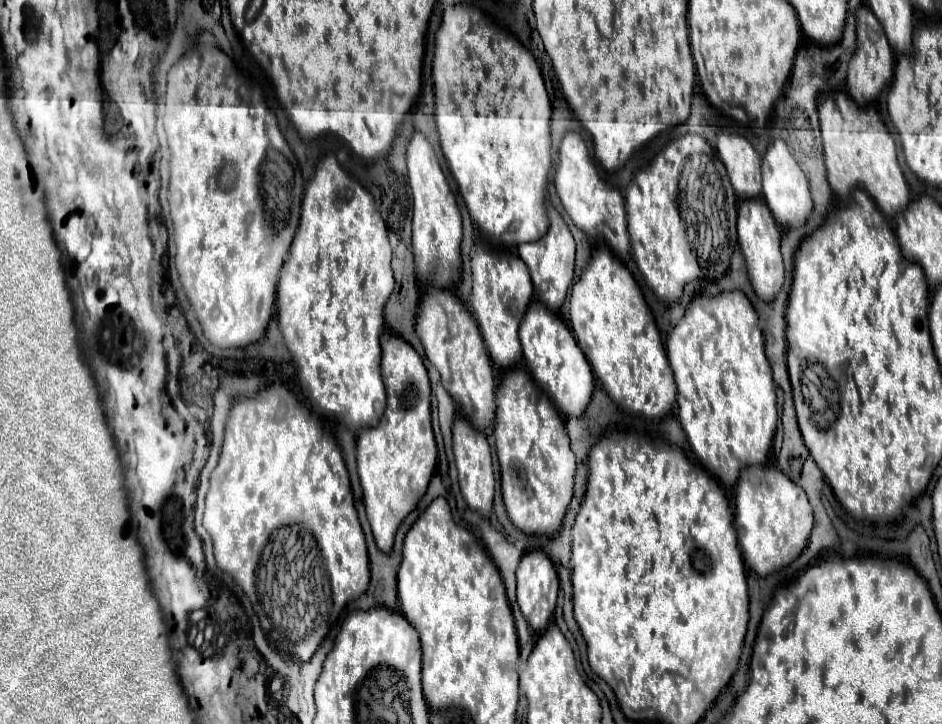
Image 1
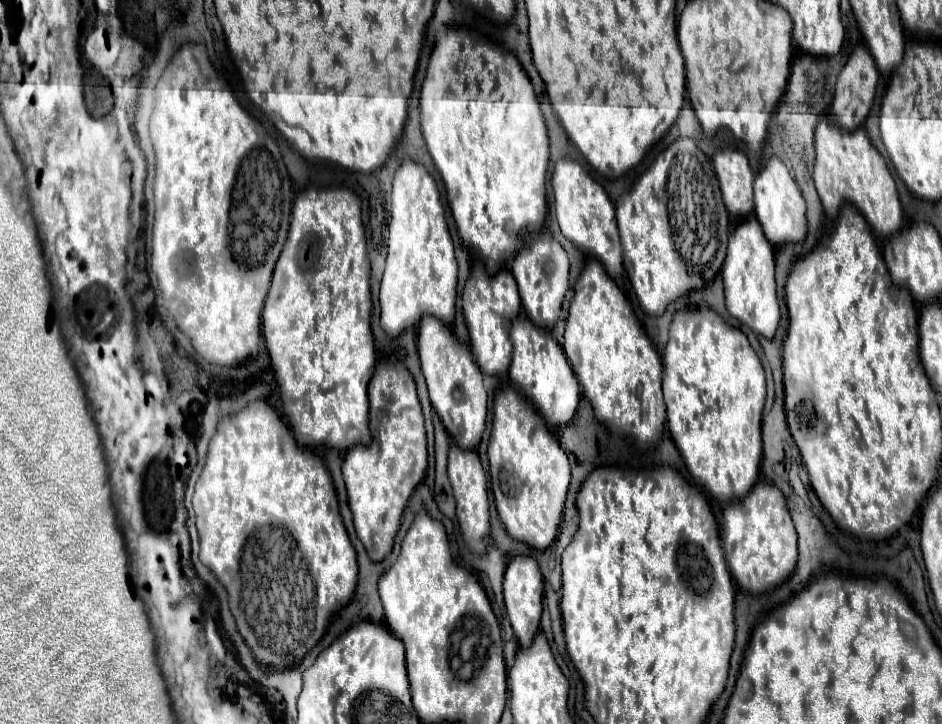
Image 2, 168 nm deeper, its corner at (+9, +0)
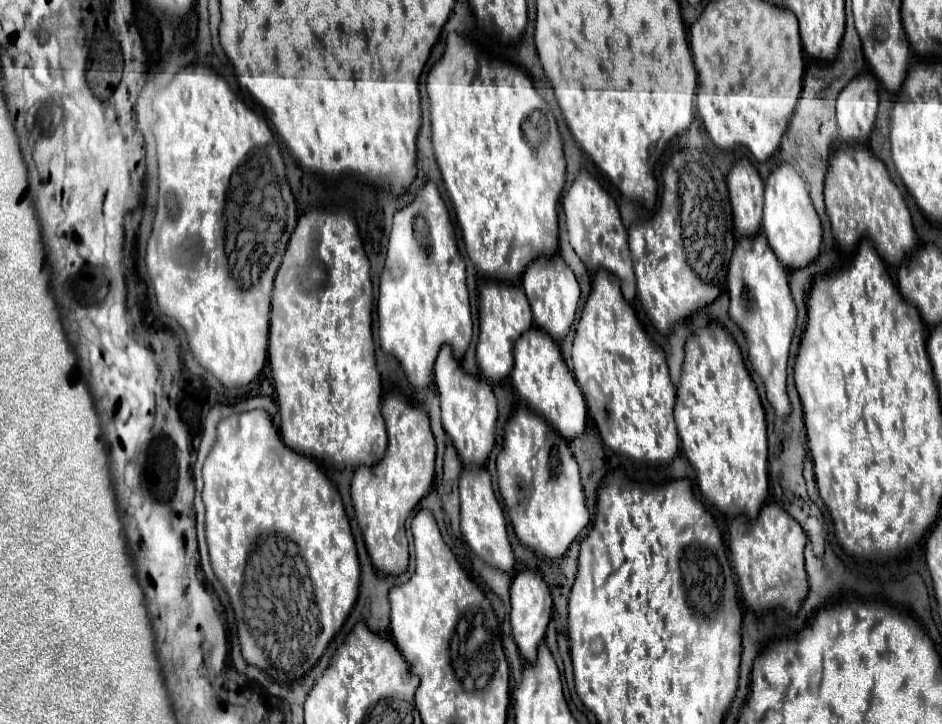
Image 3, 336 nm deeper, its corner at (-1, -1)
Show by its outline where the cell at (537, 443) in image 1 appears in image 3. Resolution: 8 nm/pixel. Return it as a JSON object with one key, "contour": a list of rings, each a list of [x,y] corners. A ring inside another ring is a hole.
{"contour":[[[519,407],[505,425],[505,445],[497,457],[497,481],[519,541],[549,561],[563,559],[573,539],[589,523],[579,467],[567,441],[555,435],[545,419]]]}

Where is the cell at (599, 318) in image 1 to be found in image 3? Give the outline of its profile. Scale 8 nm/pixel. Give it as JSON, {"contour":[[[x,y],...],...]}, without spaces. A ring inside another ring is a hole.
{"contour":[[[599,269],[593,277],[591,295],[583,307],[579,327],[573,339],[573,375],[583,391],[589,415],[593,417],[599,435],[607,449],[627,455],[633,461],[671,463],[679,453],[679,435],[673,421],[676,390],[669,379],[669,369],[661,347],[657,347],[639,325],[635,311],[619,291],[619,279],[609,271]]]}

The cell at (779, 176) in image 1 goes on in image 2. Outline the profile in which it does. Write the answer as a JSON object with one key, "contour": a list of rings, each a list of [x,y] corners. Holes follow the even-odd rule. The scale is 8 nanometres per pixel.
{"contour":[[[771,156],[765,168],[755,178],[755,214],[765,230],[765,236],[775,246],[783,246],[787,242],[801,242],[801,238],[805,238],[805,200],[791,172],[777,156]]]}

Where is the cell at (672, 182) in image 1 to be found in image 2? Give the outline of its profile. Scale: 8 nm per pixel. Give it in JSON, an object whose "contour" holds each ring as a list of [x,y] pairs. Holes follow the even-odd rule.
{"contour":[[[679,138],[665,152],[661,152],[651,168],[633,184],[633,188],[621,196],[615,210],[623,246],[625,272],[633,284],[641,308],[647,314],[663,314],[665,308],[679,296],[689,290],[707,286],[719,274],[727,252],[729,212],[723,204],[713,164],[695,146],[693,140]],[[695,210],[701,210],[701,228],[695,224]]]}

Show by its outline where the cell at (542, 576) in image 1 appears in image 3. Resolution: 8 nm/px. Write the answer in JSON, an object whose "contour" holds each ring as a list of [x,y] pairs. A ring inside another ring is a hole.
{"contour":[[[537,569],[531,571],[521,571],[513,577],[511,583],[511,631],[513,631],[513,639],[519,647],[519,653],[529,661],[535,663],[537,659],[537,647],[539,643],[545,639],[545,629],[547,623],[551,619],[553,613],[553,603],[551,603],[551,593],[543,581],[543,577],[539,575]]]}

